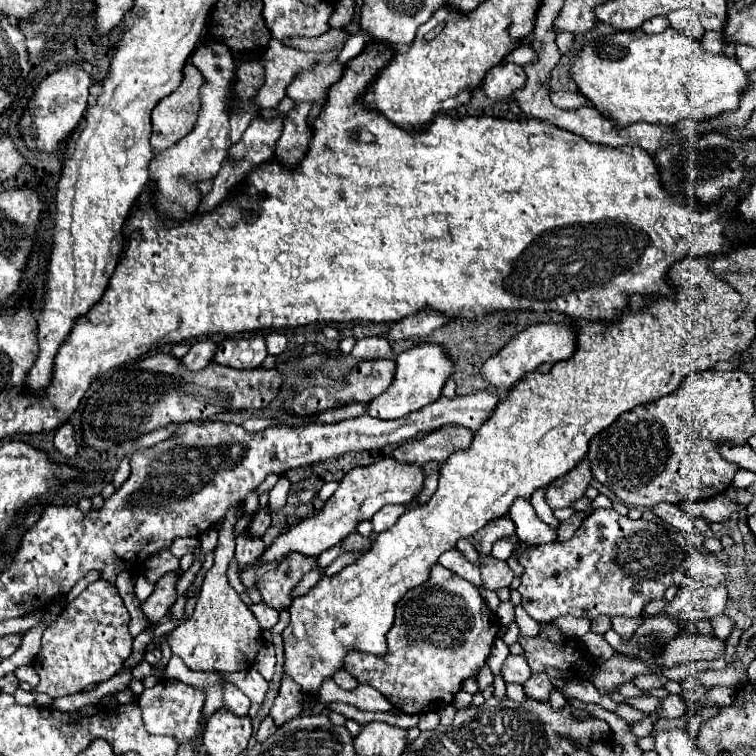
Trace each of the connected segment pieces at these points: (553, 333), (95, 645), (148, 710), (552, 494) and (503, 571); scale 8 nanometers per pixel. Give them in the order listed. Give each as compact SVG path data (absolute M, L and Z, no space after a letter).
M536 323L526 327L522 333L512 337L504 349L500 349L494 357L490 357L482 367L482 377L500 389L510 389L516 381L520 381L528 371L536 371L536 367L544 361L558 363L572 357L576 351L576 329L572 325L562 323Z
M108 581L88 585L42 635L42 649L34 661L34 669L40 675L36 691L56 699L80 693L88 685L102 683L116 675L132 653L128 623L130 615L114 585L108 585Z
M160 679L152 689L146 689L138 697L138 705L142 709L142 719L144 719L148 733L170 735L176 739L178 745L192 743L200 737L198 731L200 731L204 701L206 701L206 693L202 689L196 689L176 679Z
M582 461L570 473L566 473L564 477L560 477L548 485L546 503L552 509L570 507L576 499L580 499L584 495L590 481L592 481L592 473L588 471L588 461Z
M480 557L480 561L484 563L480 567L480 573L482 573L482 581L484 581L484 587L486 589L500 589L500 587L510 587L512 579L514 579L514 573L510 571L510 567L504 563L504 561L498 561L494 557Z

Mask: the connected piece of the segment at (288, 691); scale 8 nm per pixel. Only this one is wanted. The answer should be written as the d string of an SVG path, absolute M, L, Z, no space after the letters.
M284 675L282 685L280 685L280 693L270 709L270 715L274 717L276 725L284 725L286 721L290 721L302 713L304 703L306 703L306 699L304 699L300 685L294 683L288 675Z

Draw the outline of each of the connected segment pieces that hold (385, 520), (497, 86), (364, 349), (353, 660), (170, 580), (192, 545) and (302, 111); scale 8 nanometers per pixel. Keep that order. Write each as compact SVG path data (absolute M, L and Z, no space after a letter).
M384 505L384 509L380 509L380 513L376 513L376 517L372 517L372 525L374 525L374 533L382 533L388 531L400 515L406 513L404 505Z
M500 63L492 67L484 77L484 93L490 99L508 99L516 89L522 89L526 83L526 73L520 65Z
M366 337L366 339L358 339L354 349L352 349L352 357L360 359L378 359L378 357L392 357L392 349L390 343L386 339L380 337Z
M432 565L428 581L410 589L396 603L396 619L386 635L386 655L376 657L348 651L344 669L358 683L380 691L402 713L420 715L440 711L452 703L462 681L472 677L486 663L498 631L500 621L484 603L478 589L450 569Z
M166 573L156 583L154 593L140 605L146 621L150 621L150 623L152 621L158 621L158 619L162 619L168 613L168 609L176 601L176 589L174 589L176 581L178 581L178 577L174 573Z
M178 537L178 539L172 543L170 553L172 553L172 555L176 555L176 557L180 559L182 555L192 553L192 551L194 551L198 545L200 545L198 537Z
M296 101L294 109L284 119L284 131L276 143L276 157L286 167L294 167L308 149L308 143L312 137L312 129L308 127L310 109L312 109L312 103Z

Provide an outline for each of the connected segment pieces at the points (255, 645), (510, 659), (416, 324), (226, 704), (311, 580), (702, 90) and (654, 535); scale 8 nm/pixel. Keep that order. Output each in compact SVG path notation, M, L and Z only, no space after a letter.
M232 507L232 509L228 509L228 513L222 519L222 527L218 531L218 545L214 551L214 565L206 571L192 617L188 621L184 621L182 625L178 625L168 635L172 653L180 655L188 668L193 671L232 673L232 671L238 671L238 667L240 667L240 671L250 669L256 653L264 645L262 629L260 629L256 617L242 603L242 599L230 587L228 577L226 577L228 563L234 557L234 525L238 521L236 513L238 513L238 509Z
M508 655L500 667L500 675L504 683L524 683L532 675L532 669L528 669L522 655Z
M424 307L424 309L418 311L416 315L404 317L402 321L394 323L394 327L390 329L388 341L390 341L390 343L396 343L396 341L402 341L402 339L408 339L408 337L414 337L414 335L416 335L416 337L426 337L426 335L430 335L434 329L446 325L448 321L450 321L448 315Z
M222 683L222 707L228 709L236 717L244 717L250 709L250 699L232 683Z
M316 569L307 573L292 591L292 598L306 594L312 587L316 585L321 578L324 569Z
M672 27L654 35L638 29L588 41L570 61L570 75L578 91L620 127L638 121L674 125L686 117L708 121L736 109L748 85L748 75L736 57L706 53L696 39L676 33Z
M596 509L590 517L582 521L574 537L564 543L556 541L556 543L526 547L522 553L518 549L520 543L516 543L514 547L518 563L524 567L524 573L520 577L522 583L518 591L522 595L524 611L536 621L554 621L562 615L574 615L586 619L596 619L600 615L642 617L644 605L652 599L662 599L664 591L670 585L678 585L678 587L696 585L696 573L692 573L696 565L692 565L692 557L696 557L696 553L704 553L700 537L674 533L658 523L644 519L632 521L628 517L618 515L614 509L610 511Z

